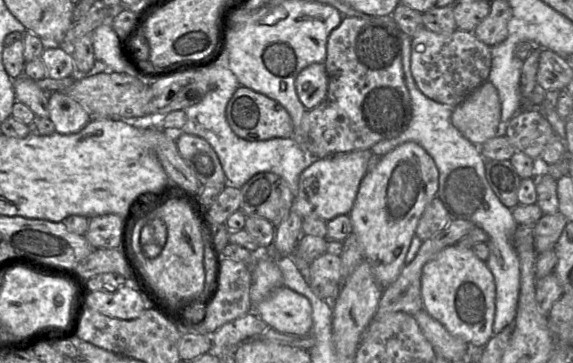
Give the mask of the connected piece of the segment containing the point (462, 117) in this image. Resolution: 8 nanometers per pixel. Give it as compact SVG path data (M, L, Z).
M485 81L454 107L451 122L467 140L478 147L500 134L503 126L496 87Z

